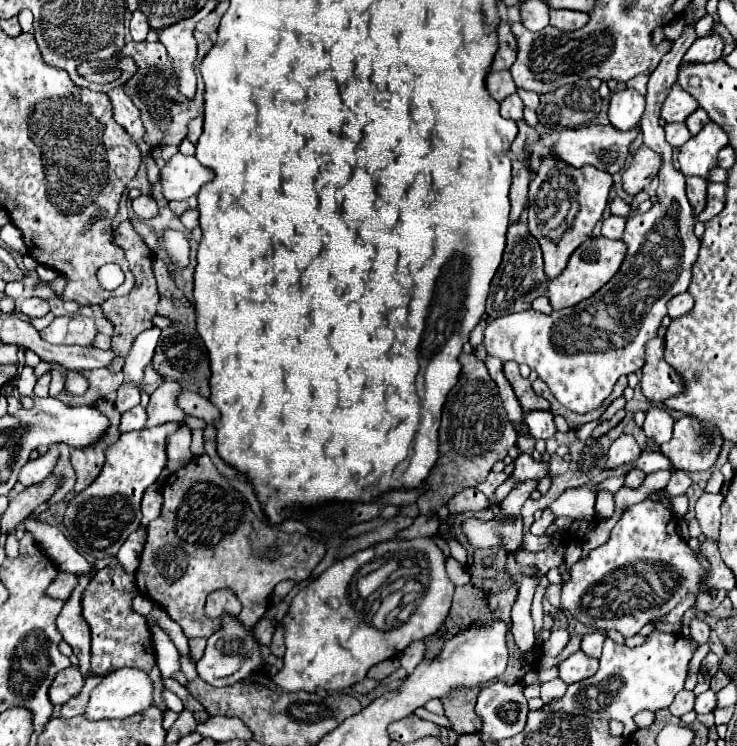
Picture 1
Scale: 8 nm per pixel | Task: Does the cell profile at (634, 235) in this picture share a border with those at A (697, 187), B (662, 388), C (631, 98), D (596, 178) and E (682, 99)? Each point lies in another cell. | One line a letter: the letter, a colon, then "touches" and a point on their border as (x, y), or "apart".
A: touches (688, 200)
B: touches (644, 351)
C: touches (644, 107)
D: apart
E: touches (664, 100)

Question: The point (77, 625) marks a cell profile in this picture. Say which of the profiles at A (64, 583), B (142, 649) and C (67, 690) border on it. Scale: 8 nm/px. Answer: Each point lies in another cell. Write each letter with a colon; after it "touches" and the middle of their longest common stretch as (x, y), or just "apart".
A: touches (75, 588)
B: touches (87, 622)
C: touches (80, 672)

